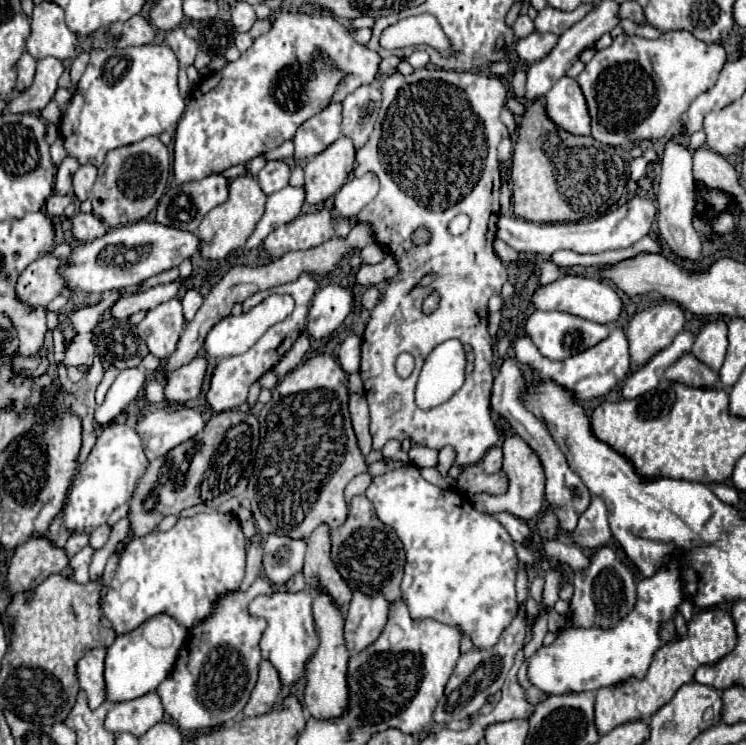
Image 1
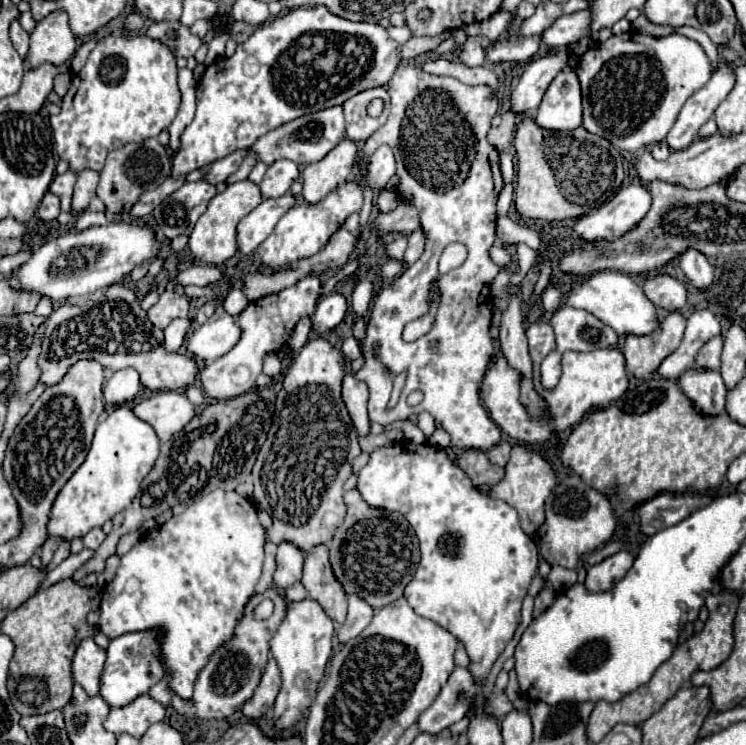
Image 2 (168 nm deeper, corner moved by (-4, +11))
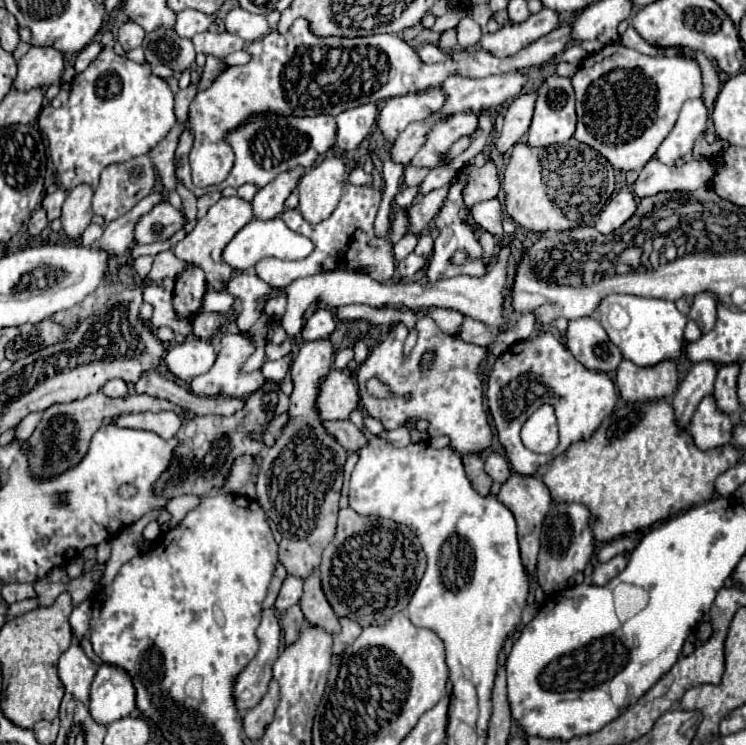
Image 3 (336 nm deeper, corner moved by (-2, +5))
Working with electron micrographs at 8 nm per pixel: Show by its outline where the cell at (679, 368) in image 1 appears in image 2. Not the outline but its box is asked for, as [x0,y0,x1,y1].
[679,369,727,413]

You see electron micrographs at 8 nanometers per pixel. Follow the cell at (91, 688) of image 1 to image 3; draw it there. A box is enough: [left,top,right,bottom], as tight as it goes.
[59,641,99,703]

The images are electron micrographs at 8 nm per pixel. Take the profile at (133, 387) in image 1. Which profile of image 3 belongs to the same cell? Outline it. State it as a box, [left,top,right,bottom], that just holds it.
[103,379,127,397]

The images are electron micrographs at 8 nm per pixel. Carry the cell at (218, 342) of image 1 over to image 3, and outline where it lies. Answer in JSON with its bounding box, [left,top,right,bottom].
[165,337,217,381]

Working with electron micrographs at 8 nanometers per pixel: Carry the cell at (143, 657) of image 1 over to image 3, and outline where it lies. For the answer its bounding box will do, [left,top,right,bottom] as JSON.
[89,663,135,725]

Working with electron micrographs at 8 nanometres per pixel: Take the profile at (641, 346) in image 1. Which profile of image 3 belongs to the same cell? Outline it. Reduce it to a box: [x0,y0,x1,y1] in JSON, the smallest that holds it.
[615,359,677,401]

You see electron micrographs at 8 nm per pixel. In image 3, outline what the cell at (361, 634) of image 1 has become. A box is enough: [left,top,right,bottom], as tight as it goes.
[333,617,363,653]

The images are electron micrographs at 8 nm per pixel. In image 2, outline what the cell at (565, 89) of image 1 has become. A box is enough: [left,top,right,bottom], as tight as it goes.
[535,71,581,131]

